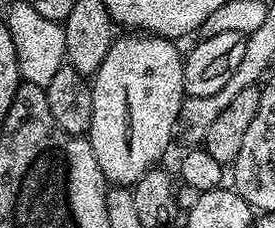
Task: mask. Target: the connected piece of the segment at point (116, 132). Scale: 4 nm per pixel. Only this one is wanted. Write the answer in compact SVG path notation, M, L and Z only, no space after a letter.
M139 31L117 36L112 42L110 51L106 51L106 59L102 59L102 67L91 78L92 114L86 140L94 151L94 159L98 159L98 167L102 167L105 182L116 187L131 187L136 180L153 168L156 161L168 149L172 141L172 132L177 132L180 119L180 108L185 99L184 63L182 53L176 50L177 42L167 37L153 37L151 33Z

